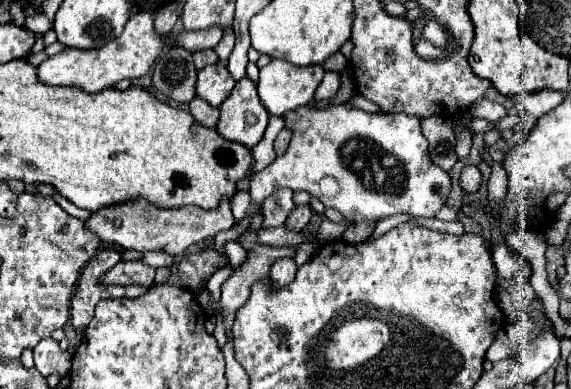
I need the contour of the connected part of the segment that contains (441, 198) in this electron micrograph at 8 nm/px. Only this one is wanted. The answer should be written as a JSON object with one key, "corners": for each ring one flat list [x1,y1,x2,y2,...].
{"corners":[[331,105,327,109,299,107,283,119,293,139,281,157,275,157,269,167,251,177,249,213,238,225,215,236,217,251,223,253,223,243,236,240,248,228,252,217,261,213,263,201,281,187,307,191,353,223,379,223,399,213,427,219,435,217,445,205,451,177,431,165,427,139,415,117,365,113,345,105]]}

